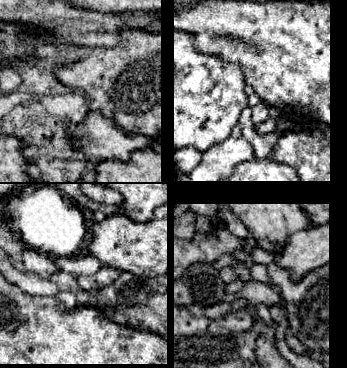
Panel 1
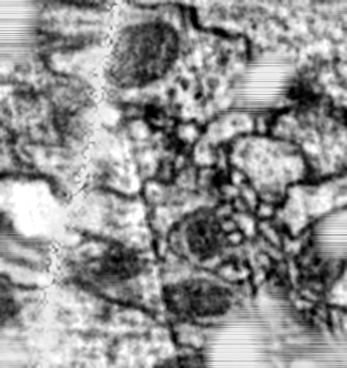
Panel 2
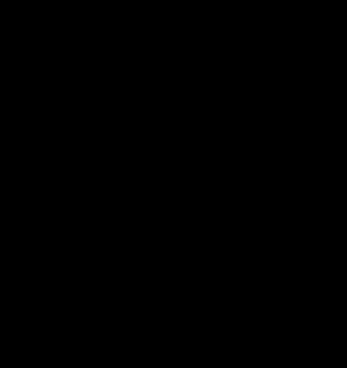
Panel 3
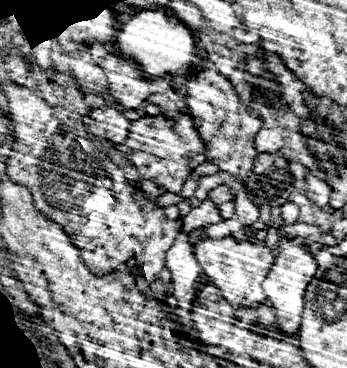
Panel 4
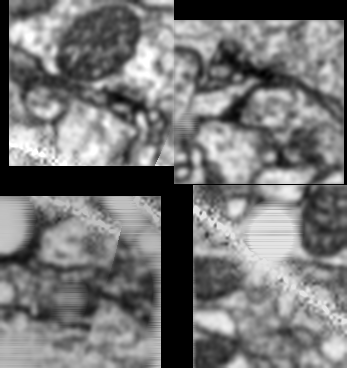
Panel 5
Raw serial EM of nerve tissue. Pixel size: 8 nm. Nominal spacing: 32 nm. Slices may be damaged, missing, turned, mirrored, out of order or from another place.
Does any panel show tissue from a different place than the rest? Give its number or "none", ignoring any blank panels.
none

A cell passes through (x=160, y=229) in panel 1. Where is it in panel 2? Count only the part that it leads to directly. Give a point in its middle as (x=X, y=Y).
(x=135, y=223)

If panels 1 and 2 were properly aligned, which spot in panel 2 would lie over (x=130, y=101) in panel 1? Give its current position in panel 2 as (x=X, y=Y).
(x=126, y=71)

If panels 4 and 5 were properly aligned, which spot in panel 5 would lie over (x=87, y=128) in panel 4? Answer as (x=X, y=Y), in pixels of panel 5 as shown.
(x=40, y=81)

